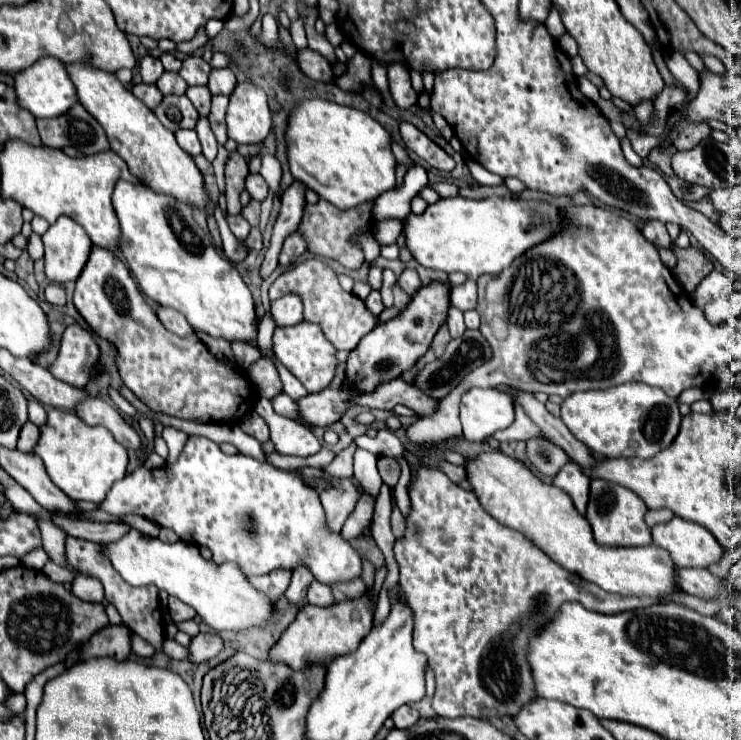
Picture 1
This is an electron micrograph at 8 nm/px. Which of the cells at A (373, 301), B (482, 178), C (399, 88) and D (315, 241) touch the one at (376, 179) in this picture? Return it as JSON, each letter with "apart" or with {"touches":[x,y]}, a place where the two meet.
{"A":"apart","B":"apart","C":"apart","D":{"touches":[340,208]}}

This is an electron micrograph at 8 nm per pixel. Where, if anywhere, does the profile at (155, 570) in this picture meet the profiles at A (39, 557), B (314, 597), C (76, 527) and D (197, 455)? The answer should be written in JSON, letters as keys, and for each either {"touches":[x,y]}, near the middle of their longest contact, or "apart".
{"A":"apart","B":"apart","C":{"touches":[115,540]},"D":{"touches":[231,562]}}

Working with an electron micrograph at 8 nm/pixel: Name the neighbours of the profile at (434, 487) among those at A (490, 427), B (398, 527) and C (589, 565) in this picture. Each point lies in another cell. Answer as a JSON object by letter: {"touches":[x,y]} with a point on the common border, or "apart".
{"A":"apart","B":{"touches":[404,529]},"C":{"touches":[549,556]}}

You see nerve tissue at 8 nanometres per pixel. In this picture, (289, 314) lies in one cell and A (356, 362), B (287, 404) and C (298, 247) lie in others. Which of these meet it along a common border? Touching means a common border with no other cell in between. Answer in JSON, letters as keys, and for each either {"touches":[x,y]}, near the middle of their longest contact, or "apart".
{"A":"apart","B":"apart","C":"apart"}

